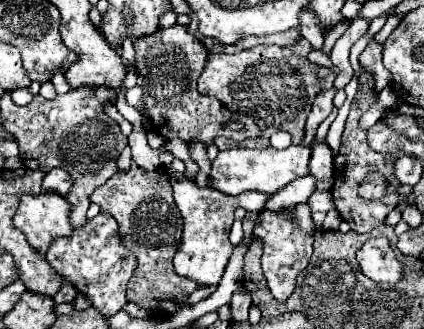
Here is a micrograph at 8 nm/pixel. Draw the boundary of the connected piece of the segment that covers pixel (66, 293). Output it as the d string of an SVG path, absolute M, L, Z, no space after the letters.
M65 283L65 287L61 287L61 291L53 297L55 303L71 303L77 295L77 289L71 283Z

